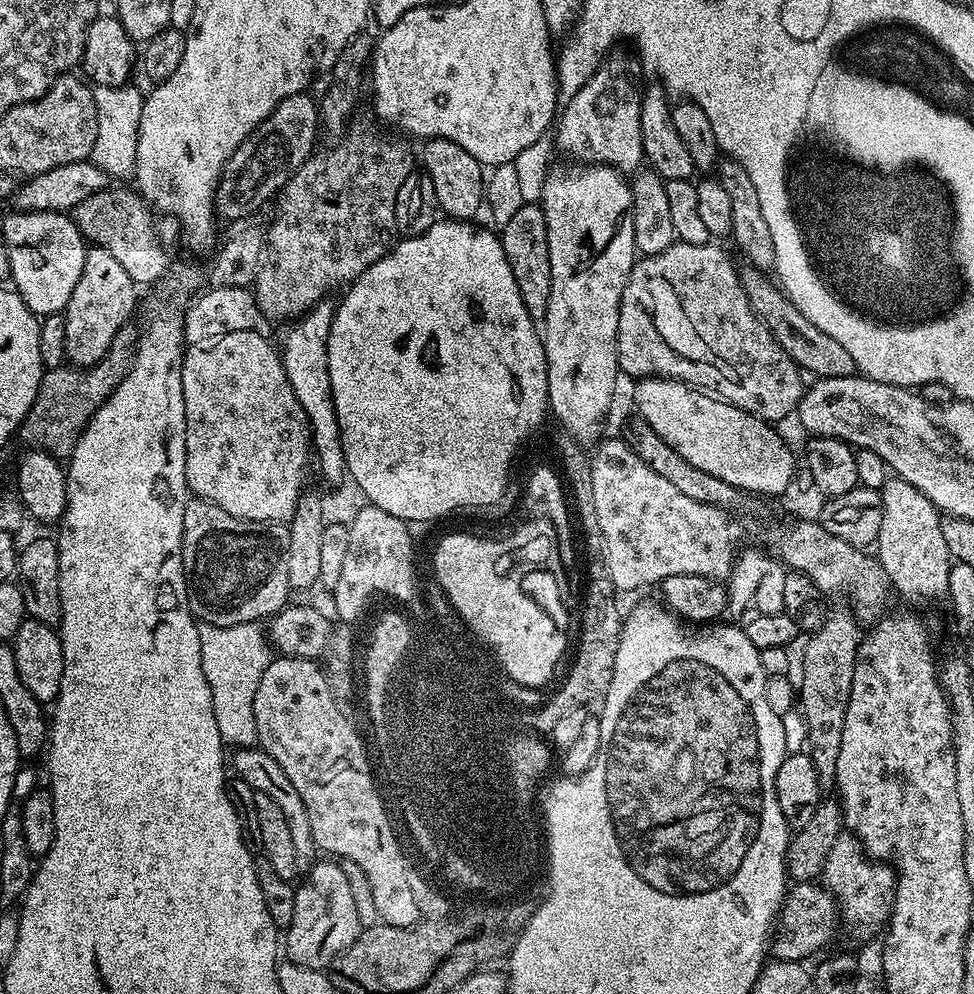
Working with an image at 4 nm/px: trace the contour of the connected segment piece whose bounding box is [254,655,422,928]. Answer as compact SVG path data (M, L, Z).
M282 655L269 659L262 682L258 682L258 694L254 694L257 745L282 766L294 790L298 790L310 817L310 834L317 849L358 862L366 882L370 882L379 923L409 928L422 915L413 904L400 853L368 778L361 751L365 741L350 721L338 708L325 669L316 660Z

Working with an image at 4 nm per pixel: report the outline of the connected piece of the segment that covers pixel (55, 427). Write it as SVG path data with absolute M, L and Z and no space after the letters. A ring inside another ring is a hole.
M132 322L124 325L124 329L114 338L110 350L94 366L89 368L61 366L45 371L38 386L38 394L34 398L34 406L28 411L28 417L24 419L18 433L19 439L24 439L29 449L46 452L57 458L71 456L82 430L90 422L92 415L103 406L107 396L120 385L132 365L138 341L138 328L134 325Z

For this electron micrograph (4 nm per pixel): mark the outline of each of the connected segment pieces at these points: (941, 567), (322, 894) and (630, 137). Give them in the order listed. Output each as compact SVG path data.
M889 478L879 488L882 498L882 526L878 526L878 538L874 545L875 559L888 575L889 585L916 604L927 600L948 600L948 583L952 573L953 559L946 548L942 534L942 513L940 509L910 482Z
M317 859L303 873L296 888L294 918L286 929L288 937L282 940L283 947L284 944L288 947L287 959L298 966L327 969L359 938L361 931L358 906L354 906L354 894L350 894L350 882L346 882L346 874L335 859Z
M609 52L599 70L563 105L554 124L554 144L572 159L569 161L604 164L621 174L641 171L645 163L640 125L642 92L632 81L631 68L626 53Z

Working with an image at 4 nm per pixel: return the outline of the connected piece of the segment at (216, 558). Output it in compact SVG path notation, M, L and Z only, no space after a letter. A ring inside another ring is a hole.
M192 498L184 515L182 546L188 604L197 621L214 626L254 624L267 621L289 603L286 562L290 534L284 524L234 518L214 502Z

